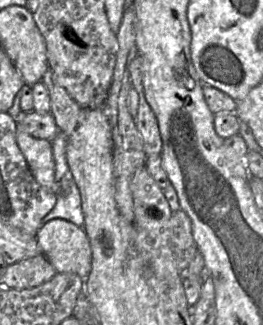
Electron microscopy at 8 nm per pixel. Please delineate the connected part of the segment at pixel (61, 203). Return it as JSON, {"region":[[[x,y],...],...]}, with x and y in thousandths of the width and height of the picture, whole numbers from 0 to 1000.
{"region":[[[281,554],[266,560],[259,597],[213,594],[217,612],[202,643],[160,674],[156,698],[194,677],[236,674],[278,686],[300,702],[319,695],[319,662],[308,631],[308,600]]]}

